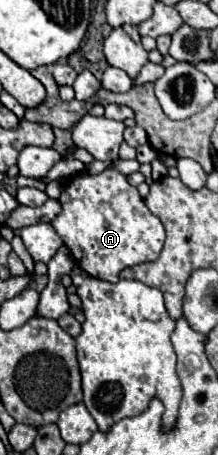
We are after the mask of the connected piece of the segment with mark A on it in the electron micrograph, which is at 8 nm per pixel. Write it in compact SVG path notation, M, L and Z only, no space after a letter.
M112 168L96 176L78 174L70 178L60 202L62 214L58 214L52 226L74 254L76 264L94 278L118 282L120 270L158 258L164 246L162 222L150 214L138 190L128 184L126 176Z

